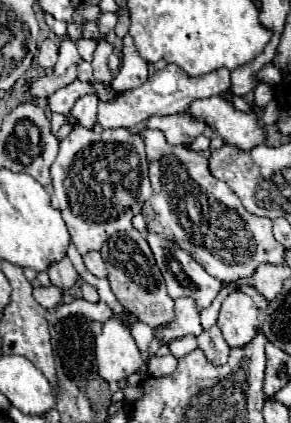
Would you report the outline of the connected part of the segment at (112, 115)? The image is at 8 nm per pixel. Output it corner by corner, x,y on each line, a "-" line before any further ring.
167,64
163,70
153,72
153,76
149,76
149,80
143,86
125,92
115,102
109,102
109,104
99,102
97,124
101,128
119,128
119,126
131,128
131,126
137,126
141,122
149,120
155,114
179,114
195,98
209,98
209,96
227,92
227,88
231,86
231,72
227,68
221,68
221,70
213,72
213,74
217,76
217,82
209,82
209,74
205,74
205,76
189,76
179,66

